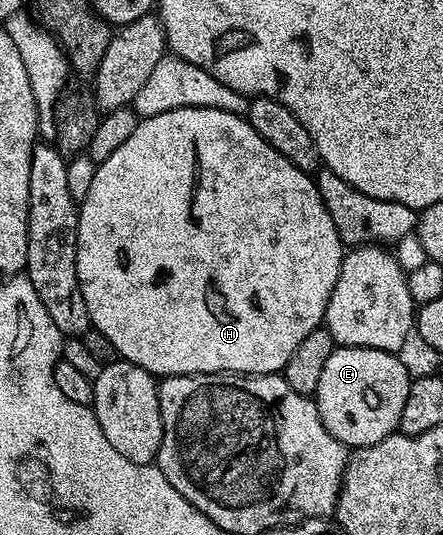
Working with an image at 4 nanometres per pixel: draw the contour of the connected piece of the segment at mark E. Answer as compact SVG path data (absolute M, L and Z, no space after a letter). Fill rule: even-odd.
M338 346L332 356L328 356L320 384L312 397L318 403L324 428L328 428L328 432L332 432L332 436L336 436L336 440L340 440L347 448L371 446L398 430L400 412L404 412L404 400L408 400L408 388L412 381L412 373L400 359L398 354L355 346Z

